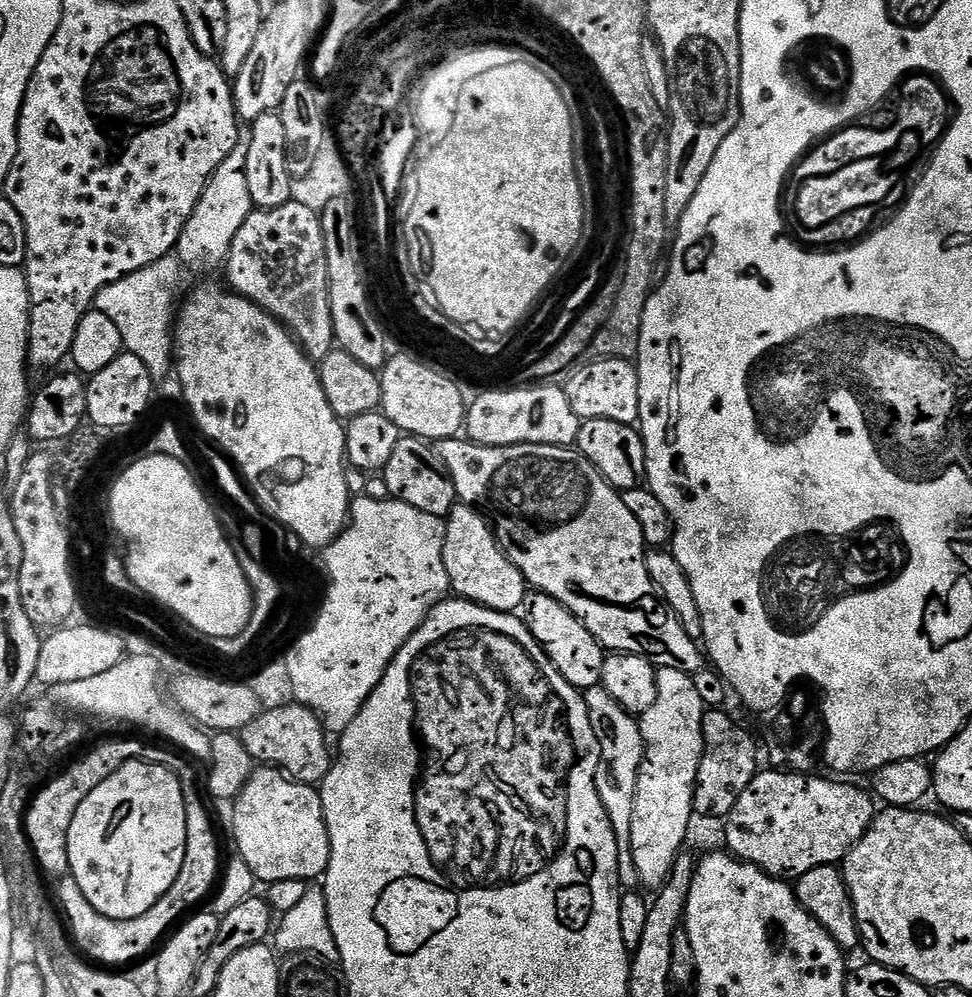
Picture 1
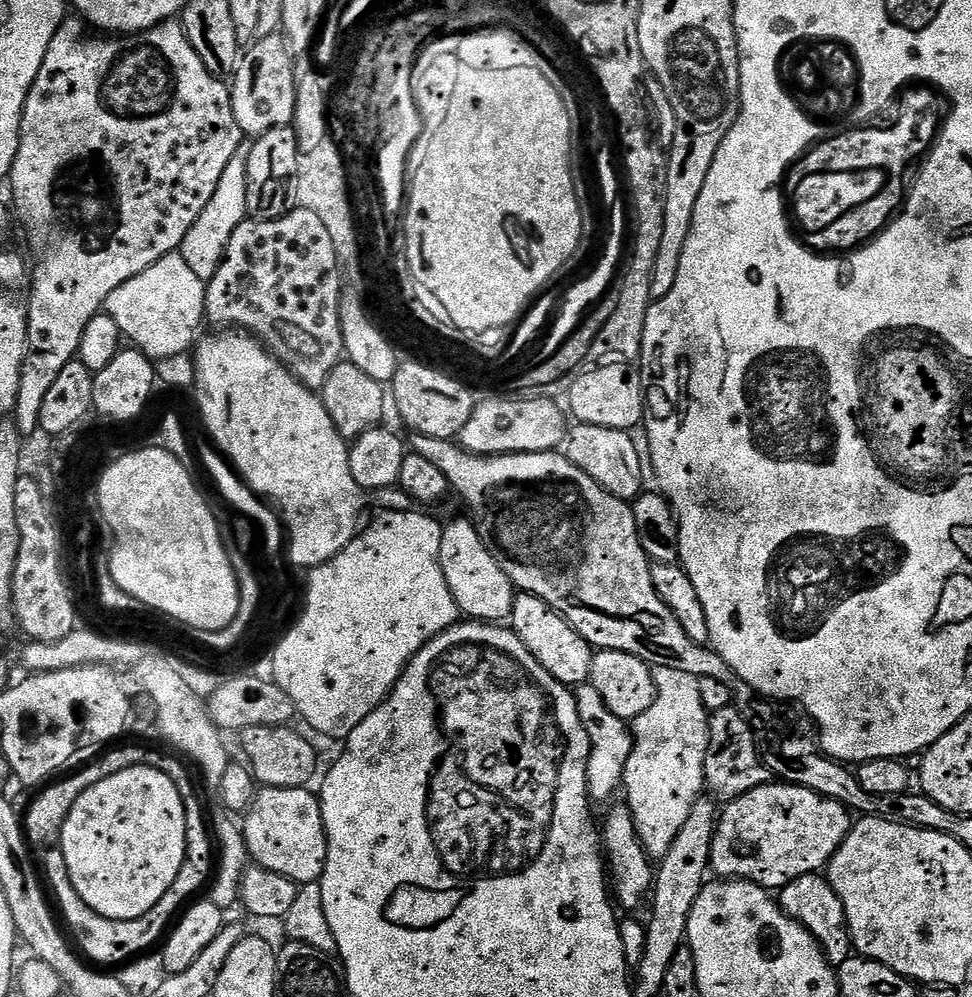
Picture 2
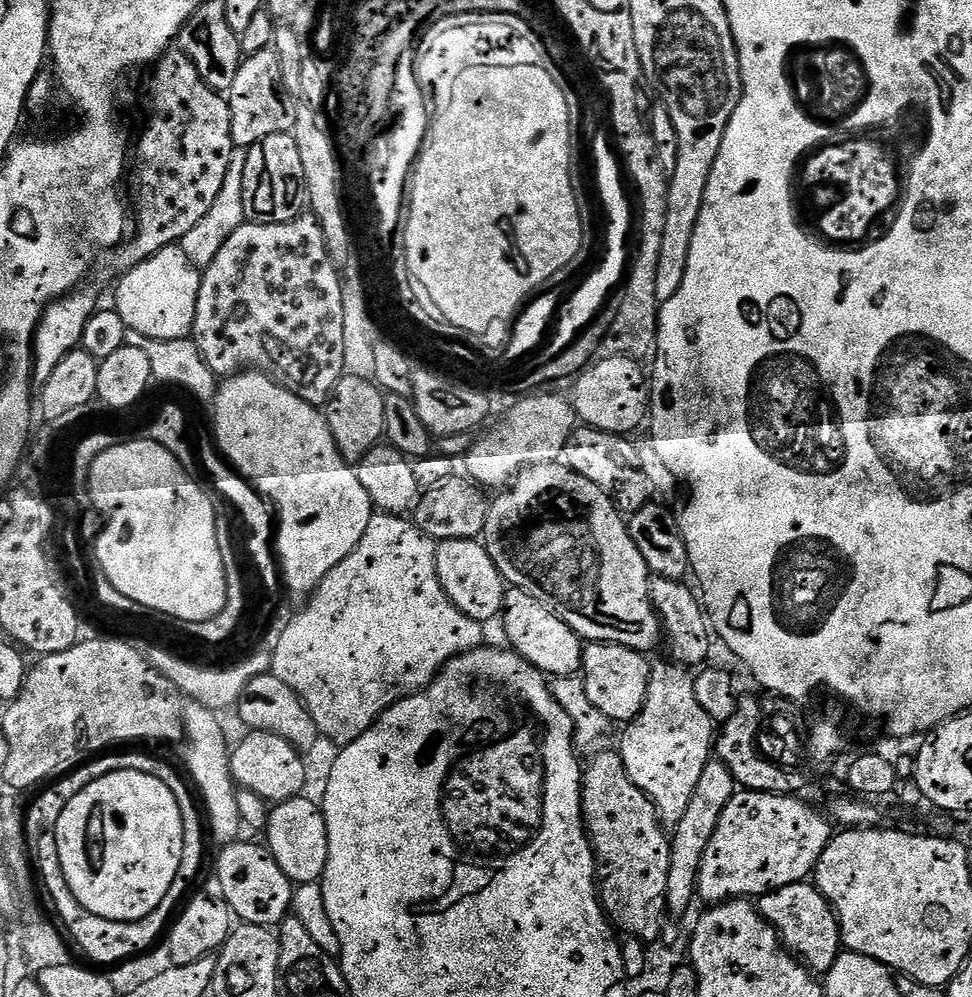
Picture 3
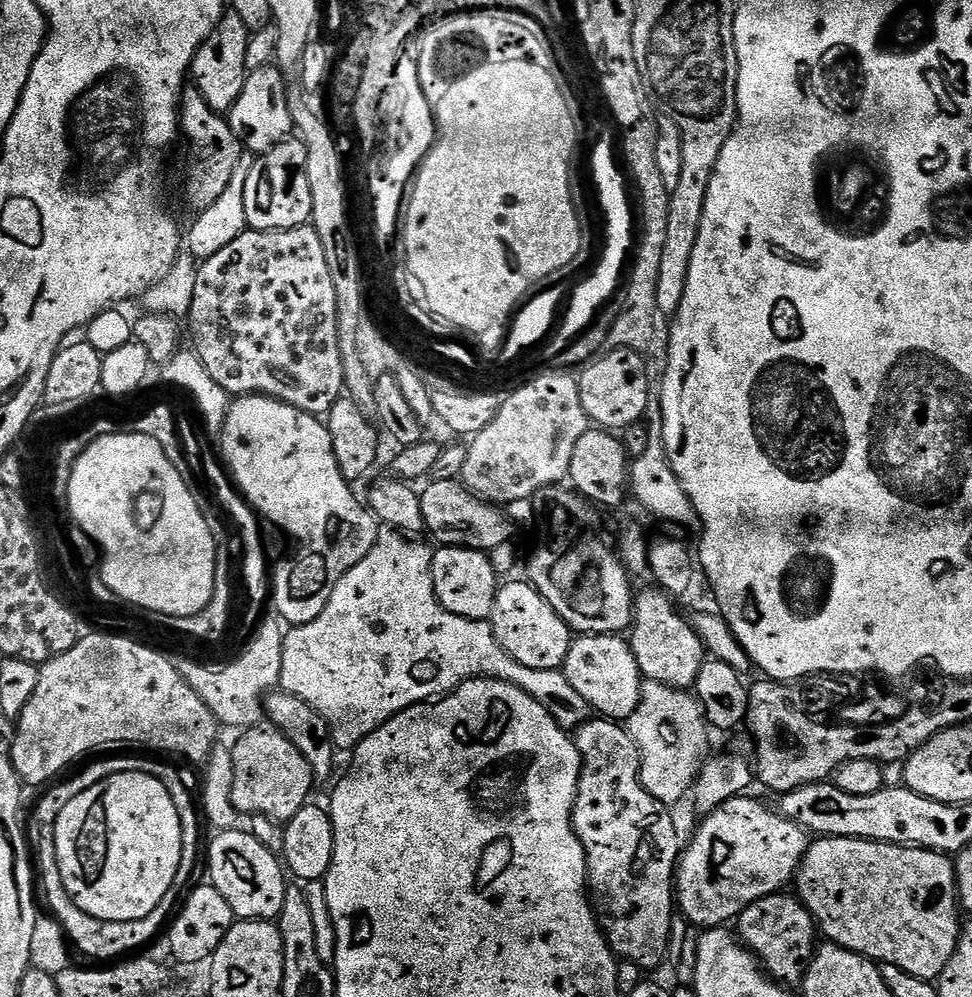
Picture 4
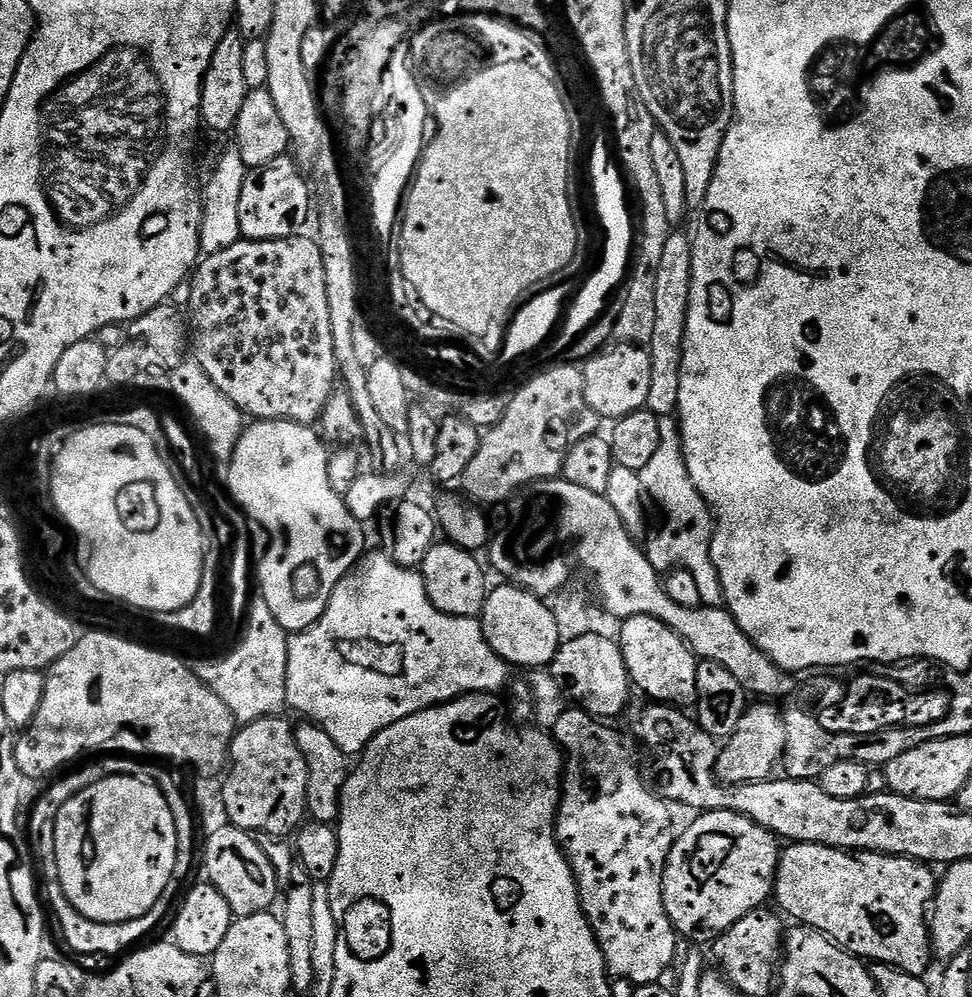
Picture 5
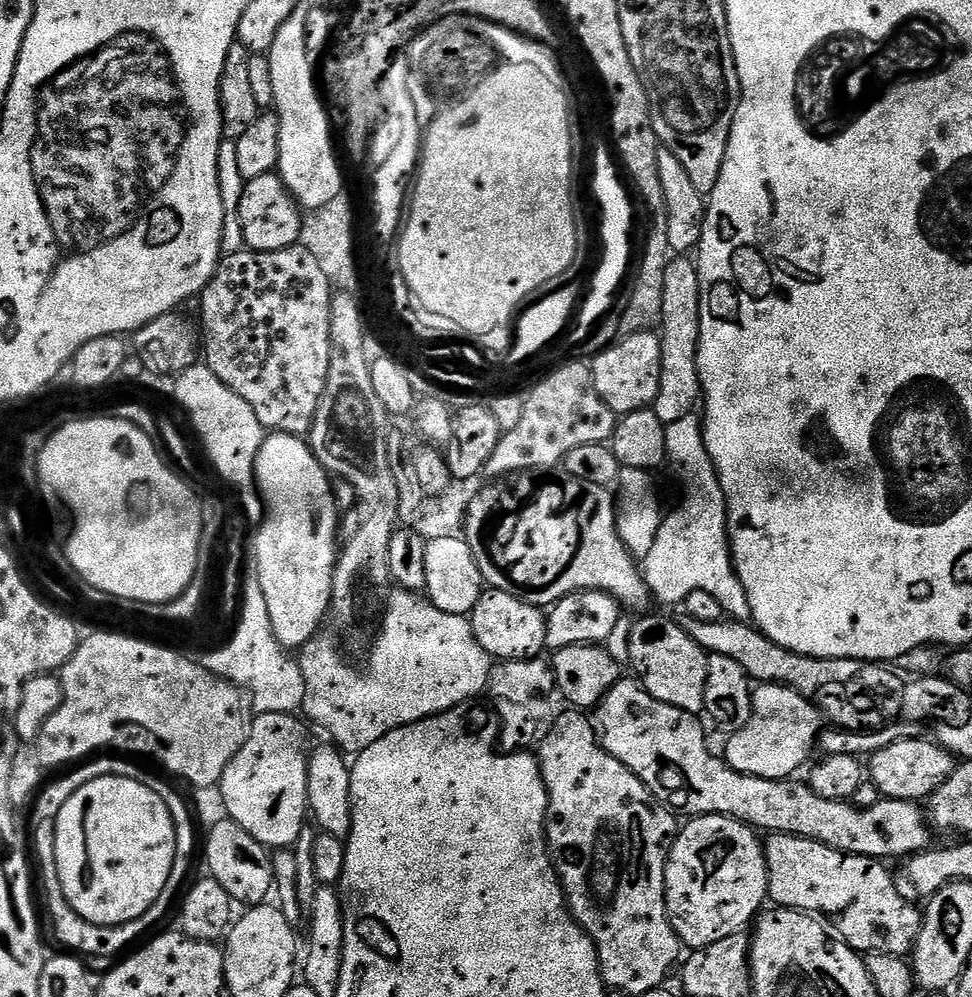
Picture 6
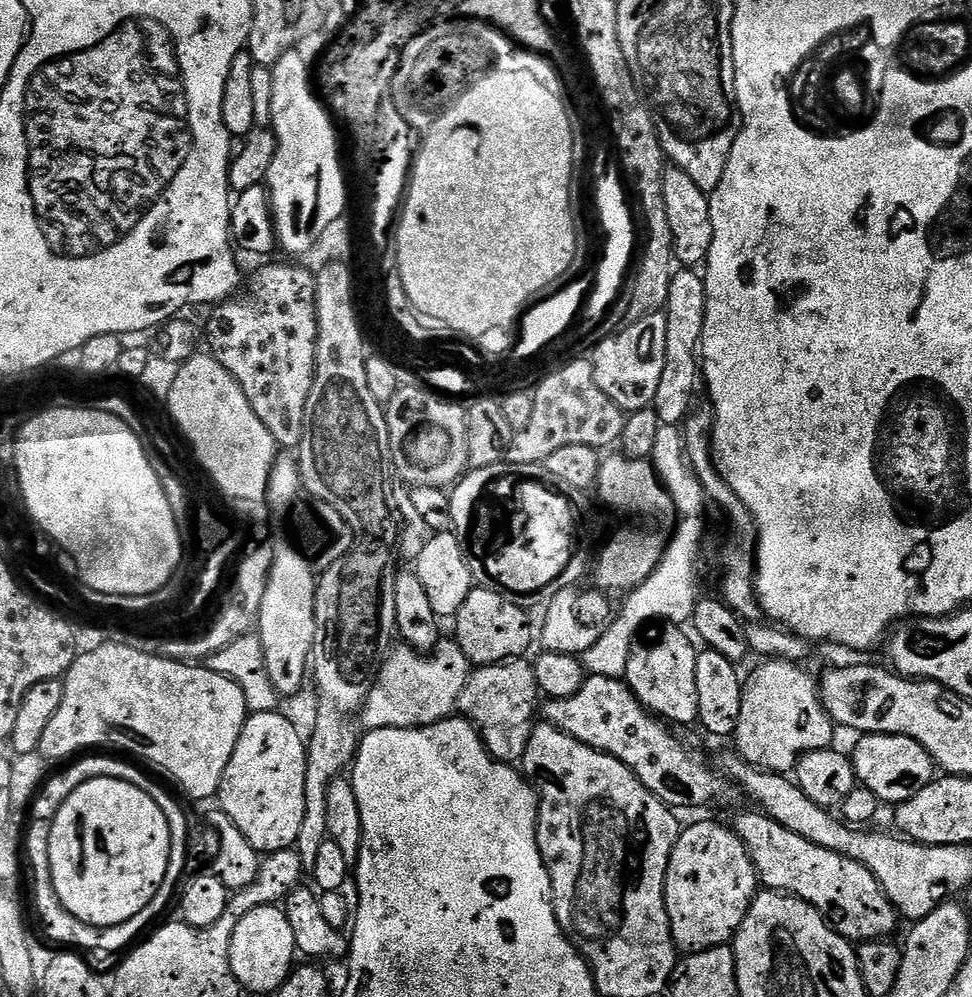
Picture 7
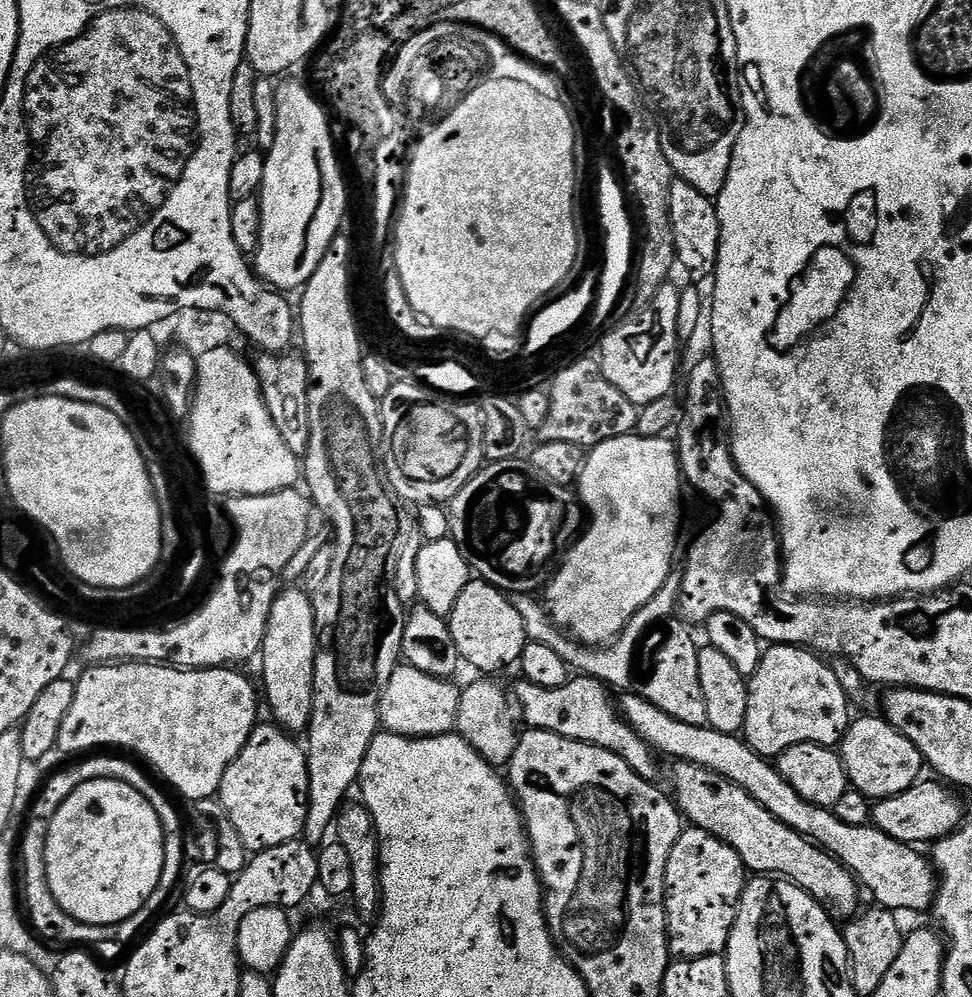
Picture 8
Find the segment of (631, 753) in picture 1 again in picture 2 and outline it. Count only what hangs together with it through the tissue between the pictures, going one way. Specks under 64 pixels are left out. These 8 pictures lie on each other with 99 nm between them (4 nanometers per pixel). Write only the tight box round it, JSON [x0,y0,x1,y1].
[575,682,632,801]

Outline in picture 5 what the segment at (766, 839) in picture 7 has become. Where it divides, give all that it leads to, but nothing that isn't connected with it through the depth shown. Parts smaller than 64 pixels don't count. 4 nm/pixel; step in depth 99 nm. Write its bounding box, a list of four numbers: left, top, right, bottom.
[774,842,938,976]

